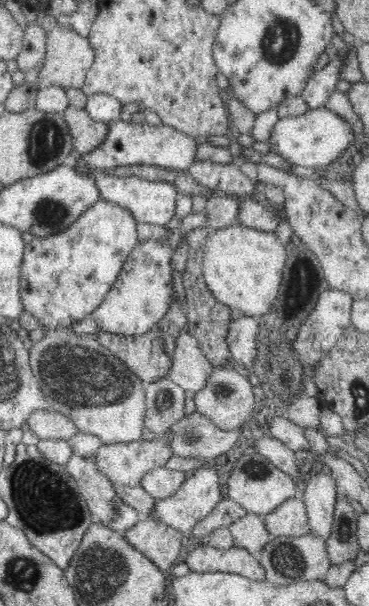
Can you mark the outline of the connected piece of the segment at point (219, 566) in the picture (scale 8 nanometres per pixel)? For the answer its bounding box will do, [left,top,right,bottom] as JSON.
[185,545,266,581]

